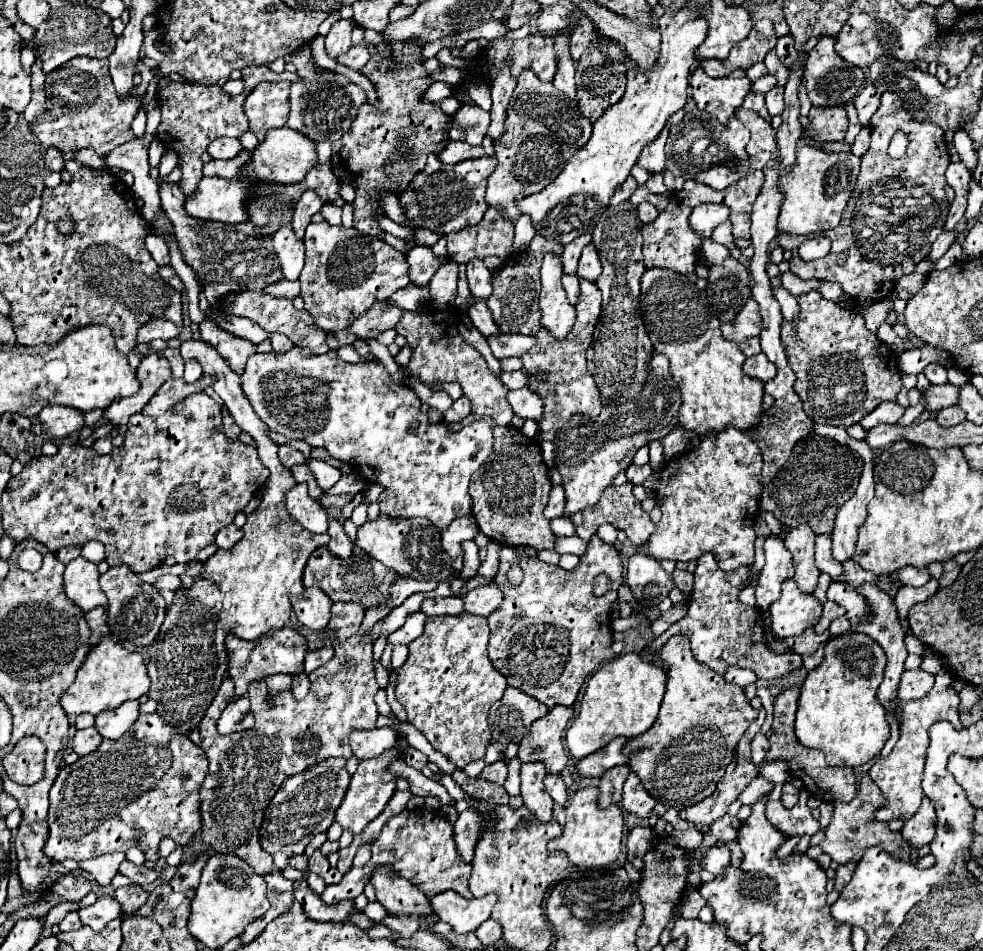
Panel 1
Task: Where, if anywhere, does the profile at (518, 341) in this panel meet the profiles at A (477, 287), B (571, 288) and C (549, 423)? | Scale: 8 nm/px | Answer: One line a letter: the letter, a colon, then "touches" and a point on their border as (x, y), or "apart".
A: apart
B: apart
C: touches (531, 347)

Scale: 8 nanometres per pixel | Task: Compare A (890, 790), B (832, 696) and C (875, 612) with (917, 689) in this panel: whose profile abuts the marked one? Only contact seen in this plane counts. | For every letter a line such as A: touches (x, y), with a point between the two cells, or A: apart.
A: touches (923, 695)
B: apart
C: touches (898, 684)

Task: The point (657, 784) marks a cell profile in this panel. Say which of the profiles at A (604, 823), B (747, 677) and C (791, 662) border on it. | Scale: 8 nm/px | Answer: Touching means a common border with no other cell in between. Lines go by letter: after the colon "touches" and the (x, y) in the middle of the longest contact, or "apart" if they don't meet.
A: apart
B: touches (733, 683)
C: touches (691, 652)

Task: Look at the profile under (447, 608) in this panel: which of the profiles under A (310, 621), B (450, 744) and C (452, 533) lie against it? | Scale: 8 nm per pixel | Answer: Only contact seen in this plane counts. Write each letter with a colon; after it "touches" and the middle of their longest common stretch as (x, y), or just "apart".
A: apart
B: touches (446, 615)
C: apart

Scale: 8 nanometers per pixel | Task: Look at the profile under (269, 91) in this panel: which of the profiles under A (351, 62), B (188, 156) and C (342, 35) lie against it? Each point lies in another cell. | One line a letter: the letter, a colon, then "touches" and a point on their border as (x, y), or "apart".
A: apart
B: touches (253, 89)
C: apart

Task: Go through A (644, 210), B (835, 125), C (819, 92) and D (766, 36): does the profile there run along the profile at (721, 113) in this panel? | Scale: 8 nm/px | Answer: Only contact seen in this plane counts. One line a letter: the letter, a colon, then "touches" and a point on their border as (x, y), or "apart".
A: apart
B: apart
C: apart
D: touches (719, 76)

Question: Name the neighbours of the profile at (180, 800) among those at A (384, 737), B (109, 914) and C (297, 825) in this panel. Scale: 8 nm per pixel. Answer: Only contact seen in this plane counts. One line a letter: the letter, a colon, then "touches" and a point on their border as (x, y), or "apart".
A: apart
B: apart
C: apart

